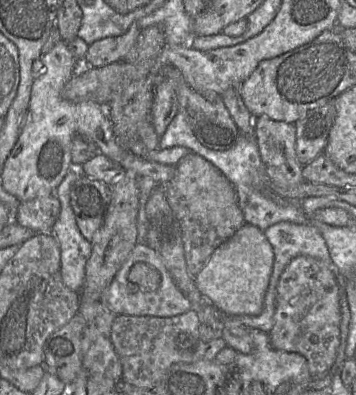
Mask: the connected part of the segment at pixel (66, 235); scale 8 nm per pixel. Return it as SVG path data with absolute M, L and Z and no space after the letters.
M71 167L68 174L56 188L54 194L60 202L59 216L52 226L50 233L56 238L61 251L61 277L66 287L75 292L81 292L85 281L85 267L88 259L91 256L92 245L78 229L75 215L70 204L70 188L78 177L84 176L81 174L79 167Z

